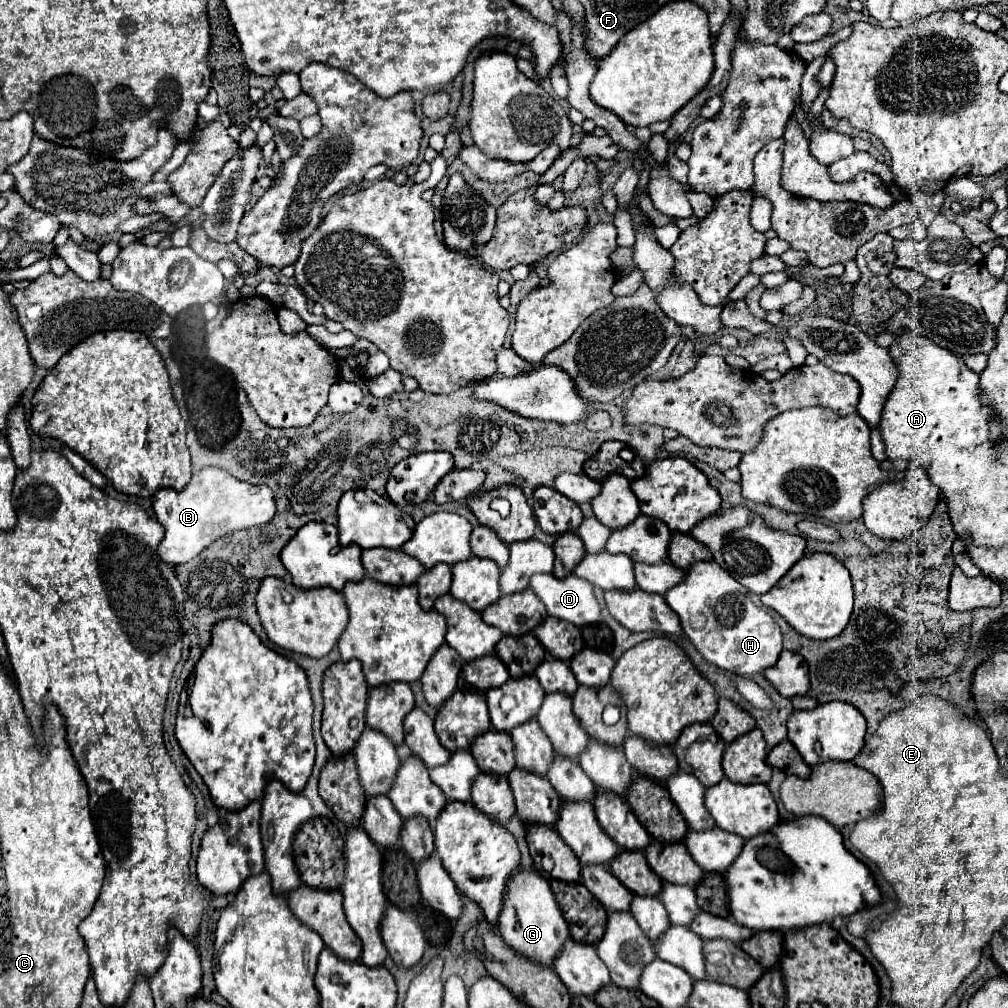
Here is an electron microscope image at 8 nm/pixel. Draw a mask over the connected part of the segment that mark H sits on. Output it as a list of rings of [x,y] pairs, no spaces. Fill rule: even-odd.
[[[696,563],[688,569],[686,581],[670,589],[664,599],[680,617],[688,639],[712,665],[738,675],[758,675],[776,665],[782,653],[782,633],[776,621],[762,607],[756,607],[748,589],[718,563]]]

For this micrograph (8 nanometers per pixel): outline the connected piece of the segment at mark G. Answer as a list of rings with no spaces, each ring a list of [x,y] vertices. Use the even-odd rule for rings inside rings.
[[[526,869],[518,871],[518,875],[510,879],[506,901],[498,919],[498,931],[510,949],[520,953],[524,959],[544,967],[554,965],[558,953],[570,937],[568,925],[558,909],[558,903],[554,901],[554,895],[550,893],[550,883],[540,873]]]

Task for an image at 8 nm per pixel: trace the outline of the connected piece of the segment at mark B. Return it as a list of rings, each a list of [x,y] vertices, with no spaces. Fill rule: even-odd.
[[[218,467],[196,471],[182,493],[174,489],[160,489],[154,495],[152,507],[158,523],[164,525],[166,531],[158,545],[158,555],[172,569],[198,557],[216,539],[246,527],[260,527],[268,523],[276,513],[270,487],[238,481]]]

